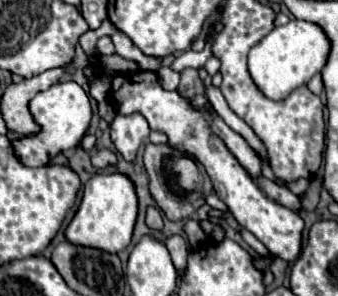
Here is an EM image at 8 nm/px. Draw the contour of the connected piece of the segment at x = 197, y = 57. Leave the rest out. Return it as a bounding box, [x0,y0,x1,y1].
[171,22,221,72]

